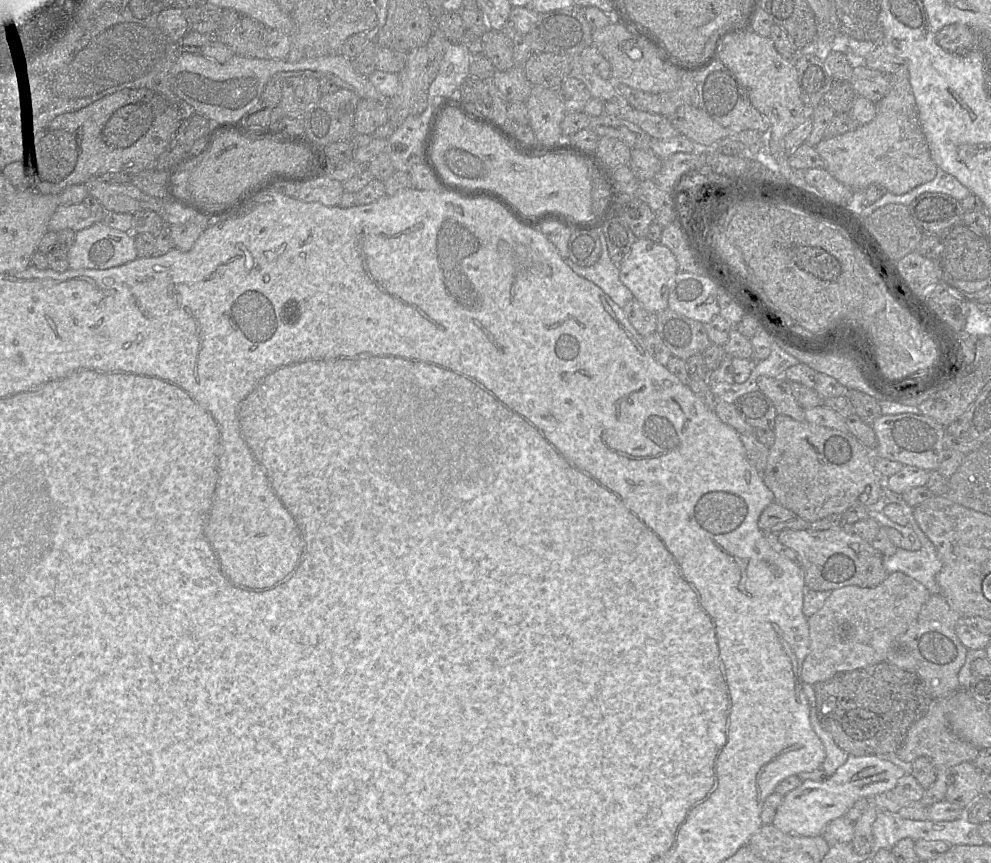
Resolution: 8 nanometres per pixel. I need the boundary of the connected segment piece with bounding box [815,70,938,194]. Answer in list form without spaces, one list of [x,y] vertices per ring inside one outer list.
[[[908,70],[890,76],[889,91],[875,104],[876,116],[872,121],[838,136],[824,138],[815,146],[824,161],[824,168],[854,191],[863,191],[870,184],[878,183],[888,192],[904,194],[931,181],[938,166],[931,157],[922,130]]]

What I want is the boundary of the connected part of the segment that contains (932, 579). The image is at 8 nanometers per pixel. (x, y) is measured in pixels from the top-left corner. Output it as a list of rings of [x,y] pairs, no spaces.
[[[914,517],[907,518],[908,526],[912,528],[921,543],[918,551],[907,551],[897,548],[892,556],[883,558],[883,566],[888,574],[901,572],[920,582],[930,594],[939,594],[937,576],[941,569],[939,554],[918,527]]]

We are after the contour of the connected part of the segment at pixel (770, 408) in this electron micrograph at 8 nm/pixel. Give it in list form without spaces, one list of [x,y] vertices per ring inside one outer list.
[[[761,391],[742,395],[734,405],[740,416],[754,429],[773,429],[778,413],[772,401]]]

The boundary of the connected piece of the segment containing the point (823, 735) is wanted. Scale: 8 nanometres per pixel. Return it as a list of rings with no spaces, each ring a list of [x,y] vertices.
[[[803,683],[802,689],[809,704],[810,725],[822,741],[825,749],[825,759],[821,765],[821,769],[830,777],[847,761],[849,755],[837,746],[829,733],[821,727],[816,713],[816,697],[813,685]]]

